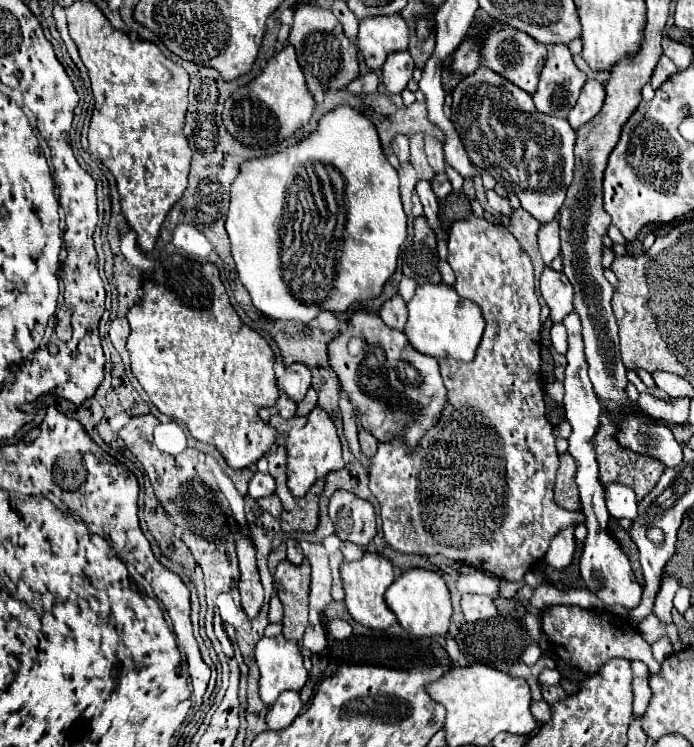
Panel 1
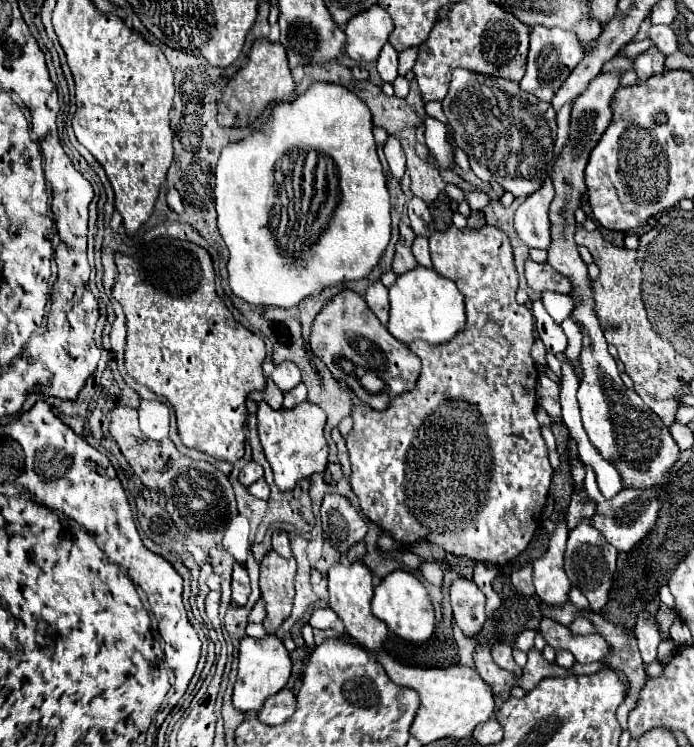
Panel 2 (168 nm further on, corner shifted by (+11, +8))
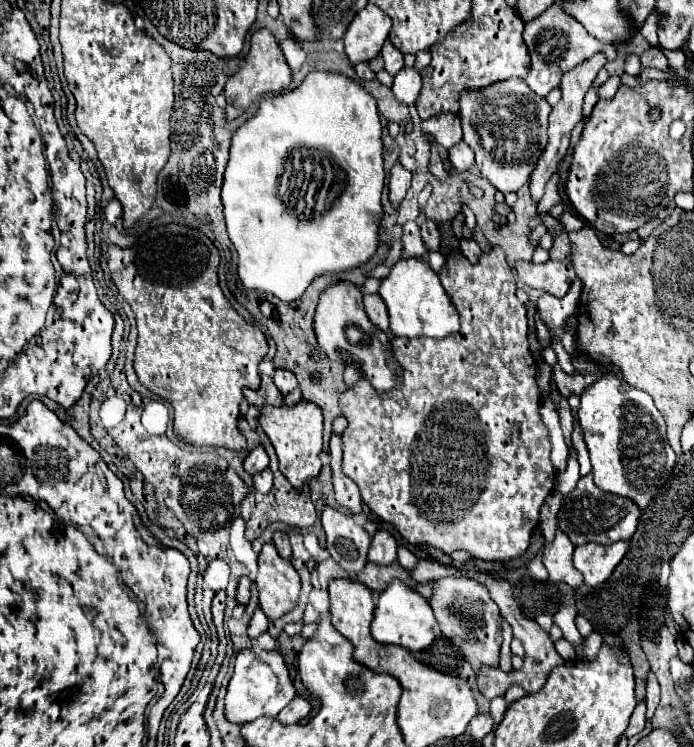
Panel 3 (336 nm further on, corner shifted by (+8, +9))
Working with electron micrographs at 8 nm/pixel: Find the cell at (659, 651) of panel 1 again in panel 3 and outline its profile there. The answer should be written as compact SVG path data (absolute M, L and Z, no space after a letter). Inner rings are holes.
M649 674L649 680L647 680L647 714L645 714L647 720L653 718L657 704L659 704L659 684L657 684L655 676Z

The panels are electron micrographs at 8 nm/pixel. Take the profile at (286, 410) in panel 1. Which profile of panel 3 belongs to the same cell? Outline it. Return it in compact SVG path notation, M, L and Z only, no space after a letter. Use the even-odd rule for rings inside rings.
M265 374L261 376L261 386L259 386L257 394L263 398L265 404L271 404L271 406L281 406L283 404L283 396L279 394L271 376L265 376Z

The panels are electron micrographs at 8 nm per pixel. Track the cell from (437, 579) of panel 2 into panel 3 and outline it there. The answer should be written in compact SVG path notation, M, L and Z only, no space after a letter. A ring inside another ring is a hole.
M399 546L399 548L397 548L397 562L399 562L405 570L411 570L411 568L415 568L417 558L415 558L415 554L409 552L405 546Z

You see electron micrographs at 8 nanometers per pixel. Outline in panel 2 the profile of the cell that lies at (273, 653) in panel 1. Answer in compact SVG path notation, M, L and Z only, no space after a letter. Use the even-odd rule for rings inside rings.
M266 635L262 639L244 637L240 639L240 659L238 659L238 679L234 685L232 703L240 711L258 711L268 695L274 695L282 687L286 687L292 673L290 653L286 651L282 639L276 635Z

